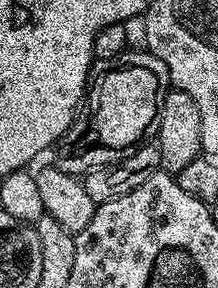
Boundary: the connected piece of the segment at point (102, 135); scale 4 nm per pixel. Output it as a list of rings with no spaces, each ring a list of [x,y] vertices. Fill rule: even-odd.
[[[129,49],[113,59],[99,60],[90,72],[88,90],[86,92],[86,98],[82,103],[82,110],[77,114],[76,118],[72,120],[72,125],[69,127],[68,132],[61,137],[59,143],[55,144],[54,152],[56,151],[56,159],[54,159],[54,165],[58,169],[62,169],[62,173],[70,173],[77,177],[83,177],[90,169],[101,167],[102,165],[117,163],[117,161],[123,159],[129,151],[139,147],[141,143],[149,138],[150,132],[158,123],[162,97],[167,95],[169,90],[170,84],[168,82],[168,70],[166,69],[166,65],[162,65],[162,61],[158,57],[154,57],[152,52],[147,49]]]

